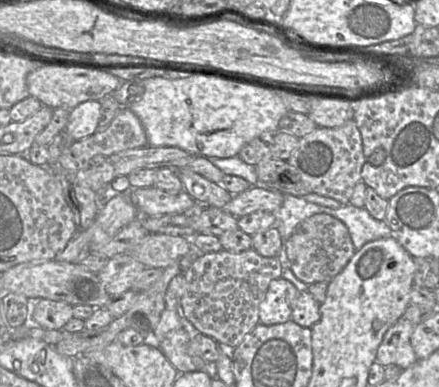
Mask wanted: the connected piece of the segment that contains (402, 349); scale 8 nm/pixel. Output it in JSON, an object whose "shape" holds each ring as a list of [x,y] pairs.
{"shape":[[[402,317],[385,333],[378,347],[376,362],[386,367],[394,364],[406,369],[417,362],[411,345],[411,334],[415,325]]]}

